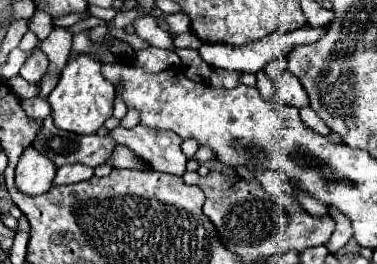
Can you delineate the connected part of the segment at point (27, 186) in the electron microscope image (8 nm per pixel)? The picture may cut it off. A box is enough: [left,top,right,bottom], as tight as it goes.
[16,146,58,196]

